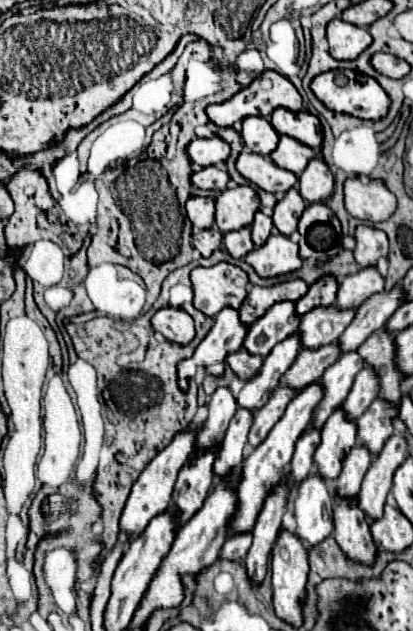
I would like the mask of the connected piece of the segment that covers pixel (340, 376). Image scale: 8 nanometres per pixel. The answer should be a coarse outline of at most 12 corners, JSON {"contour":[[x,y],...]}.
{"contour":[[358,351],[344,353],[322,375],[326,393],[316,407],[314,427],[322,427],[346,399],[364,367]]}

